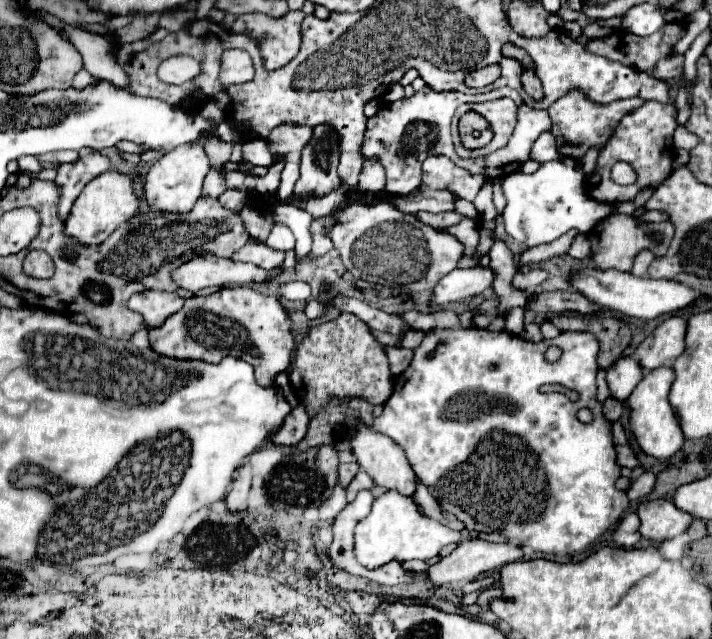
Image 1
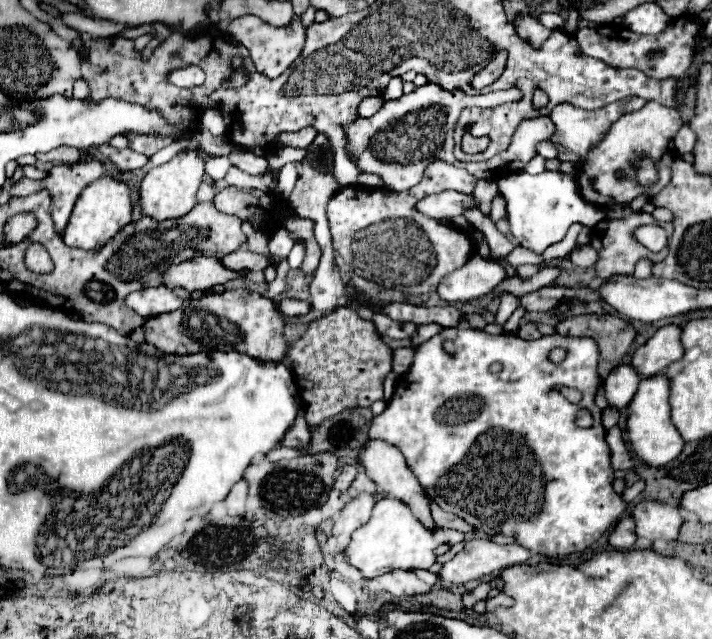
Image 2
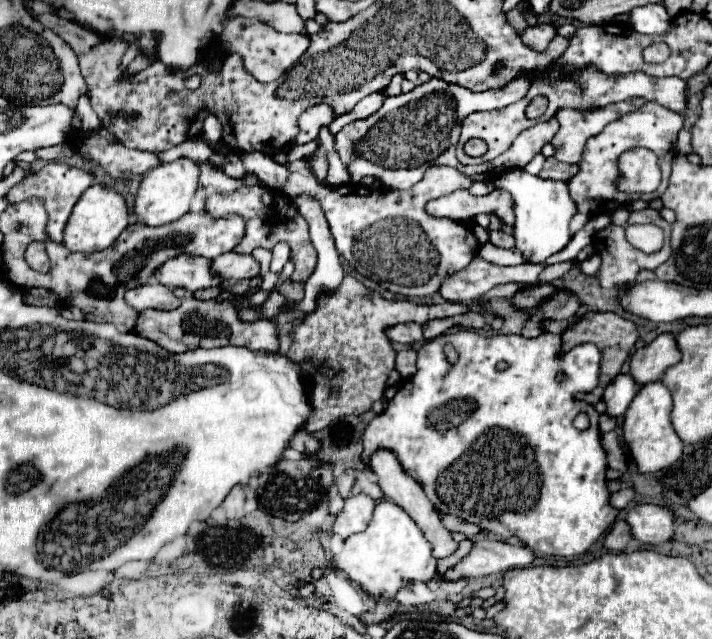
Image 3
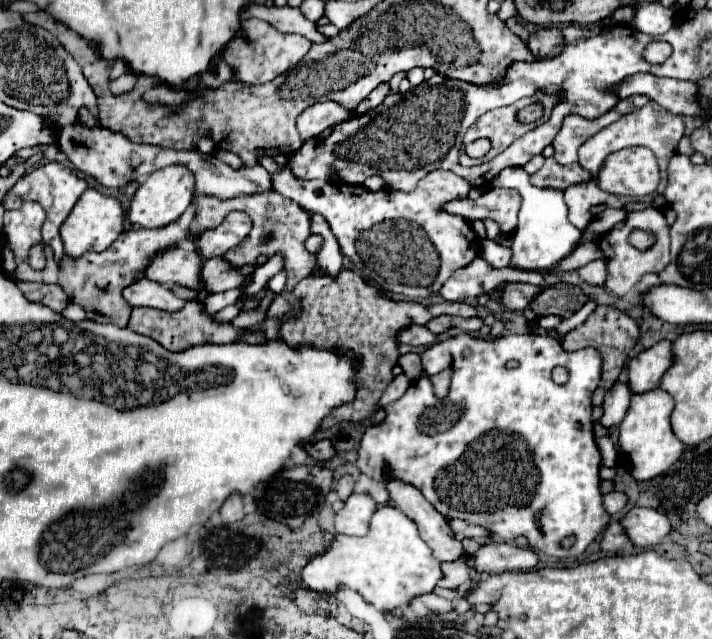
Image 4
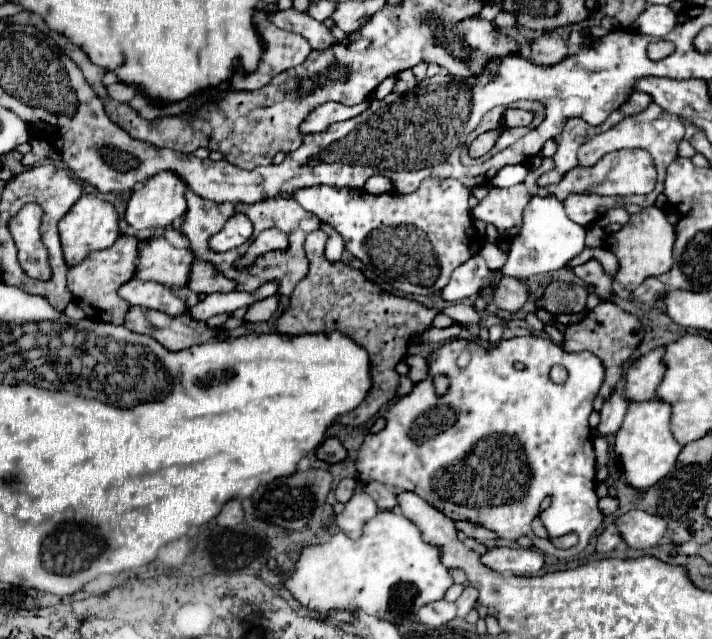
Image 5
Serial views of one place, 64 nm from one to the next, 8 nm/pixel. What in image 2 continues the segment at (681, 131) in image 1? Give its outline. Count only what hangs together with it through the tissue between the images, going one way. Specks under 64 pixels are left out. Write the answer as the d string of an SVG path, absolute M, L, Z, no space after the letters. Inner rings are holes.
M684 124L682 130L678 130L678 134L676 134L676 138L674 138L676 150L678 150L680 154L692 152L692 148L694 148L694 138L696 138L696 134L694 134L694 132Z

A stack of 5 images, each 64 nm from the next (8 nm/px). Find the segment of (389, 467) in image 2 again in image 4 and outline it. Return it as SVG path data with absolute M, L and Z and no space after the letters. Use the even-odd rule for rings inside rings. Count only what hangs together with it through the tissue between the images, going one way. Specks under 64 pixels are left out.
M392 480L386 484L392 504L400 508L410 520L416 522L422 540L434 550L434 558L440 562L454 562L464 556L462 542L454 538L448 520L426 502L418 488L404 484L400 480Z

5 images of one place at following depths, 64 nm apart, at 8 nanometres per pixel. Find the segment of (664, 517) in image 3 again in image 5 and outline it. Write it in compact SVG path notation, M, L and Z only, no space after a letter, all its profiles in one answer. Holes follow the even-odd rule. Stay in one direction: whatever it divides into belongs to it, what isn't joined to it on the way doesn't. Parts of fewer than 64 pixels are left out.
M630 510L624 516L616 518L616 528L620 532L620 538L636 550L656 546L662 536L666 534L666 522L658 516L650 516L642 510Z

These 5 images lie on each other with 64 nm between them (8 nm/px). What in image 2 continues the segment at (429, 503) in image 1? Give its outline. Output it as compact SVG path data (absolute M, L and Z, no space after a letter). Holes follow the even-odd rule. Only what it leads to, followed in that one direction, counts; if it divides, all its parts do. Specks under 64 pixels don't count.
M430 502L432 506L432 518L440 528L450 528L450 530L460 530L460 532L474 532L474 528L470 524L466 524L462 518L454 516L454 514L446 514L444 510L440 510L434 502Z

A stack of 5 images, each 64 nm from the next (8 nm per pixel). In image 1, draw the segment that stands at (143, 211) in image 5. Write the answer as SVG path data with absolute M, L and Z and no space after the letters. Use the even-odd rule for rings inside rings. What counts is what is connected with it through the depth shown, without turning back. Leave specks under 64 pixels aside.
M186 144L170 150L164 158L150 166L144 180L144 198L150 212L186 214L202 194L202 180L210 170L210 160L200 144Z

